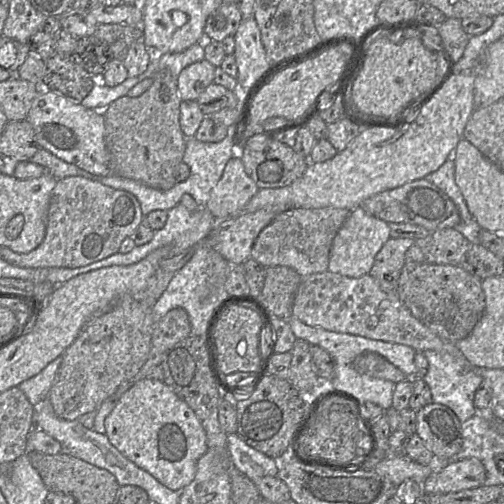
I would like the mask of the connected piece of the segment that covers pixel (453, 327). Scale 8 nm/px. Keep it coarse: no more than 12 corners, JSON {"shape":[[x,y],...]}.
{"shape":[[406,263],[397,295],[454,344],[486,306],[460,265]]}

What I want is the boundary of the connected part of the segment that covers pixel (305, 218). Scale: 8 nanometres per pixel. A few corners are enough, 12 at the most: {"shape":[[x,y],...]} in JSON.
{"shape":[[289,209],[258,235],[250,258],[301,277],[328,271],[351,211]]}

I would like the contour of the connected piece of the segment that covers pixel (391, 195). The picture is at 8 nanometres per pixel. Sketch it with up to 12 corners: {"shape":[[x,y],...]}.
{"shape":[[426,179],[373,195],[359,208],[430,233],[455,228],[454,202]]}

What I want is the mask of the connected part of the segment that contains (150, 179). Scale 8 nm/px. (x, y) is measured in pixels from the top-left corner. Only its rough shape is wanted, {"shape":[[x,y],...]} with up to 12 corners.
{"shape":[[168,69],[102,112],[111,174],[167,191],[187,138]]}

